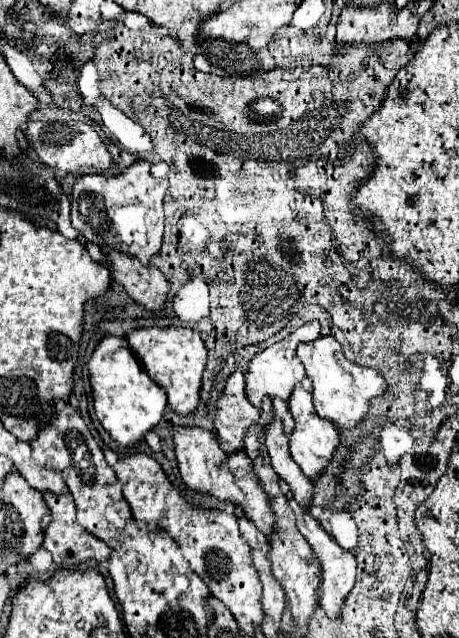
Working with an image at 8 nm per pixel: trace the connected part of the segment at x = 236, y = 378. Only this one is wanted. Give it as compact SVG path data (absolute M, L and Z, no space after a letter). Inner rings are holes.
M236 368L224 382L224 390L220 394L220 398L216 400L216 414L214 414L214 432L216 438L220 442L220 448L226 454L232 454L236 450L244 448L244 432L250 424L260 424L266 426L270 424L274 417L274 409L272 400L268 396L264 398L263 408L254 408L250 404L250 400L246 400L246 392L244 392L244 374Z

